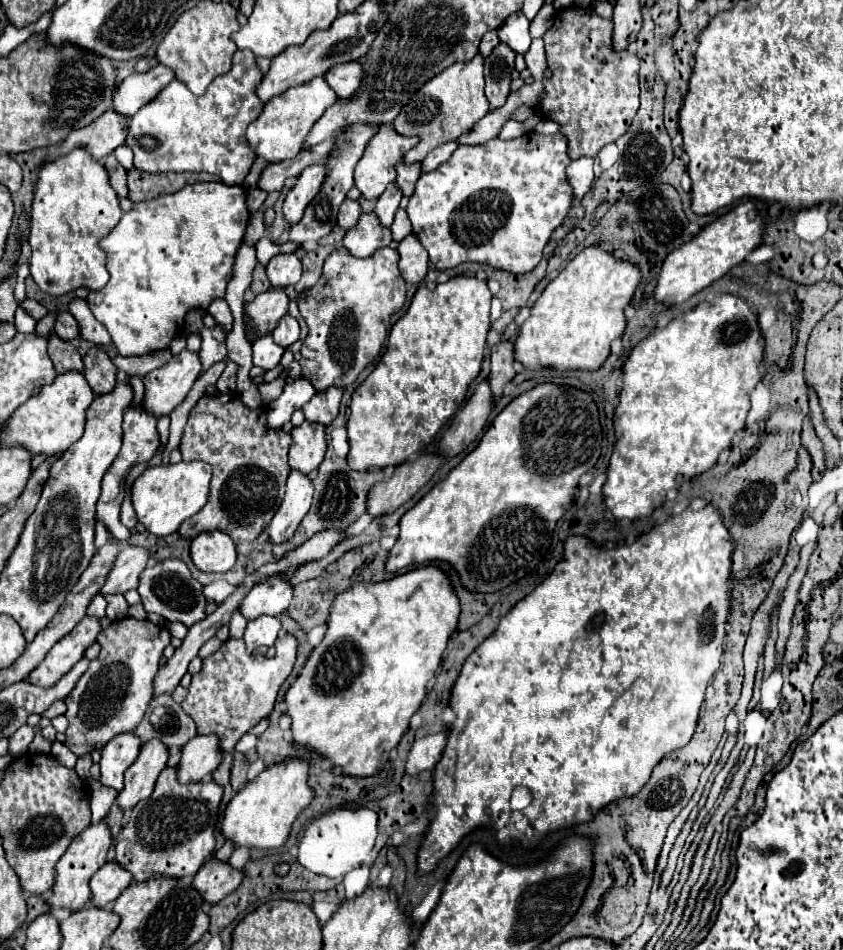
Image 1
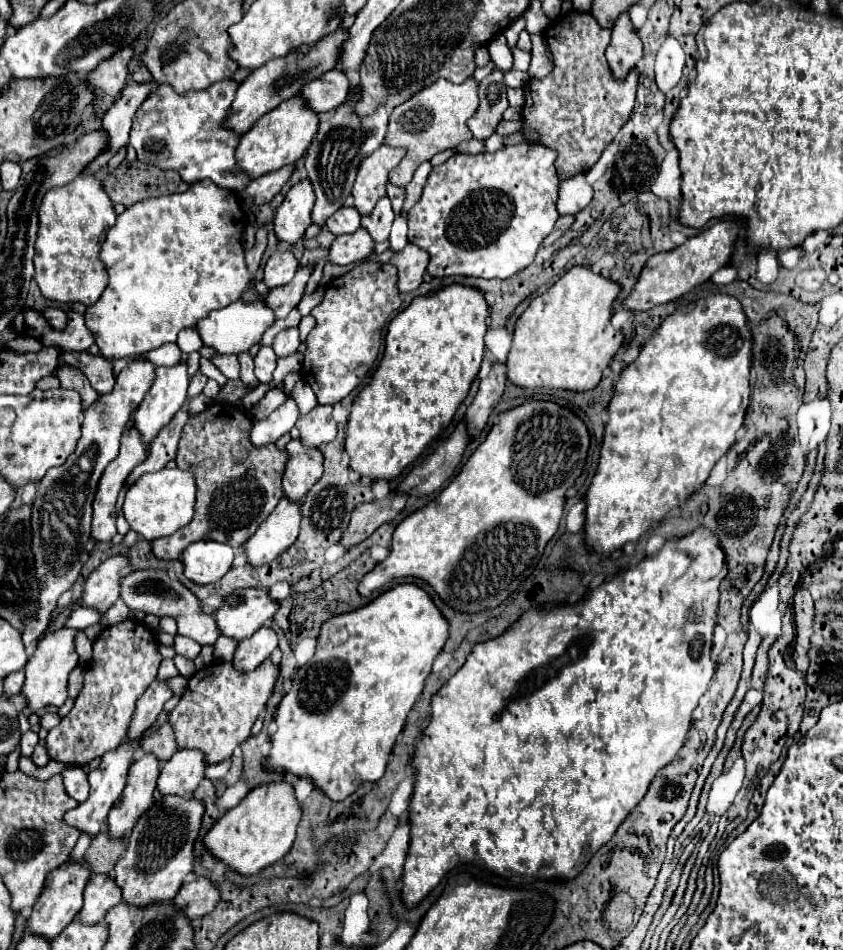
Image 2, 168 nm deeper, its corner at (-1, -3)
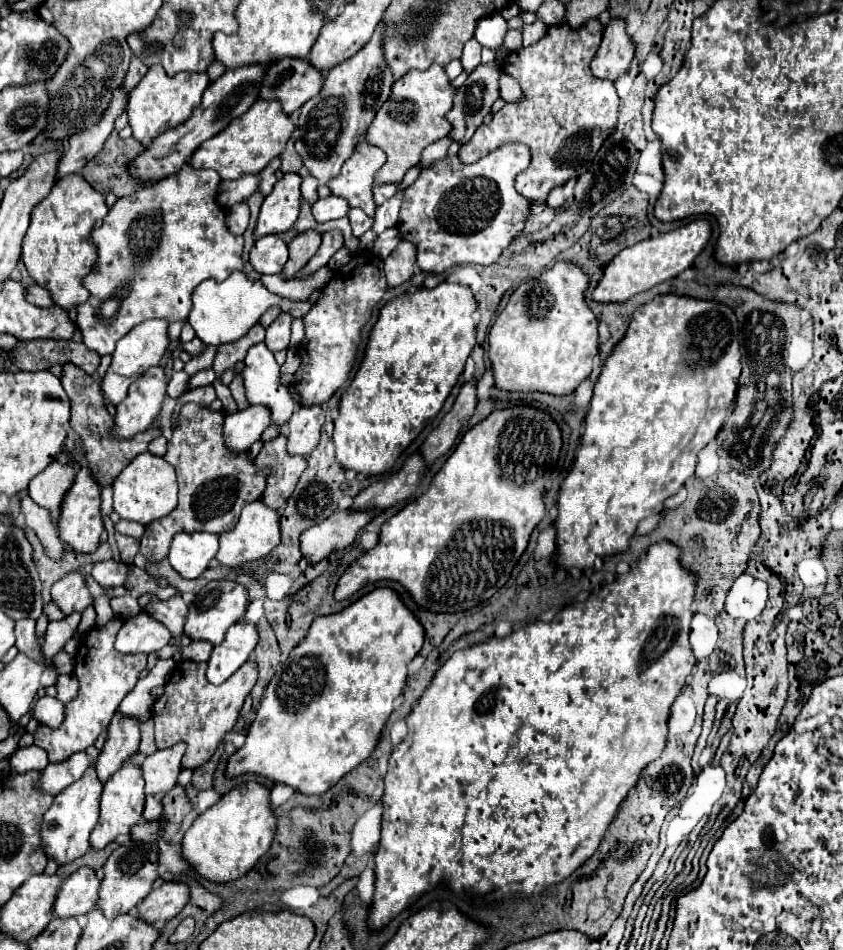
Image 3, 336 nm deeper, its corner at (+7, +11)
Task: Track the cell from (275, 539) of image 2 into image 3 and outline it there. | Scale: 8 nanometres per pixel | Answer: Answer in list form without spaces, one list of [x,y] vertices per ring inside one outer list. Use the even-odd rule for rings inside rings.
[[[257,499],[249,505],[245,505],[235,529],[219,535],[221,547],[219,547],[217,559],[219,559],[221,565],[241,567],[247,561],[255,561],[255,559],[265,557],[273,547],[277,547],[279,545],[279,535],[281,535],[281,517],[279,517],[279,513],[275,509],[269,509],[261,499]]]

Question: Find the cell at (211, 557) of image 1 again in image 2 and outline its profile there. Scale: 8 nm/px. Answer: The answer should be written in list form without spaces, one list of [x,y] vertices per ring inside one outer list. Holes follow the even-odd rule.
[[[197,541],[181,555],[185,577],[197,585],[217,583],[233,563],[233,549],[217,541]]]

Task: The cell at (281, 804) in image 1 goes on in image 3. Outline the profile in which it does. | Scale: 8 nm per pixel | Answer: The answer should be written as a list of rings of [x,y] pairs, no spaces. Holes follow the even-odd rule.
[[[255,781],[237,785],[219,803],[201,813],[183,837],[183,857],[195,871],[213,883],[227,883],[243,877],[263,857],[275,837],[277,819],[271,807],[271,791]]]

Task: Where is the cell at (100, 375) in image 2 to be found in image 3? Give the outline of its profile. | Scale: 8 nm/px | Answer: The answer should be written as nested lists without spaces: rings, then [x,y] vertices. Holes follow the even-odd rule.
[[[33,339],[33,341],[19,341],[17,347],[9,353],[11,361],[21,369],[21,371],[41,371],[49,369],[51,365],[67,363],[71,361],[73,365],[81,367],[85,373],[93,375],[99,367],[99,355],[91,349],[85,347],[85,343],[75,343],[75,341],[63,341],[63,339]]]

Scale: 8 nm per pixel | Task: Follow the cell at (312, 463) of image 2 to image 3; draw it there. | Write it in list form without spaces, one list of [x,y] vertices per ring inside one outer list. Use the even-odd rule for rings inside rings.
[[[279,435],[263,445],[261,453],[255,457],[255,463],[257,467],[271,467],[267,489],[261,499],[271,509],[281,509],[305,471],[305,457],[291,455],[287,451],[287,437]]]

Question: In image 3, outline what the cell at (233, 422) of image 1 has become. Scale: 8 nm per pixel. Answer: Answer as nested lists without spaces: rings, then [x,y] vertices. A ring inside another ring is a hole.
[[[185,403],[181,407],[177,427],[167,443],[167,455],[163,457],[177,471],[179,505],[167,517],[147,525],[145,535],[141,537],[141,553],[147,561],[165,559],[173,537],[181,531],[209,531],[219,535],[233,529],[241,509],[263,495],[269,469],[257,469],[249,451],[229,453],[229,449],[225,449],[223,421],[223,411],[211,411],[197,403]]]

